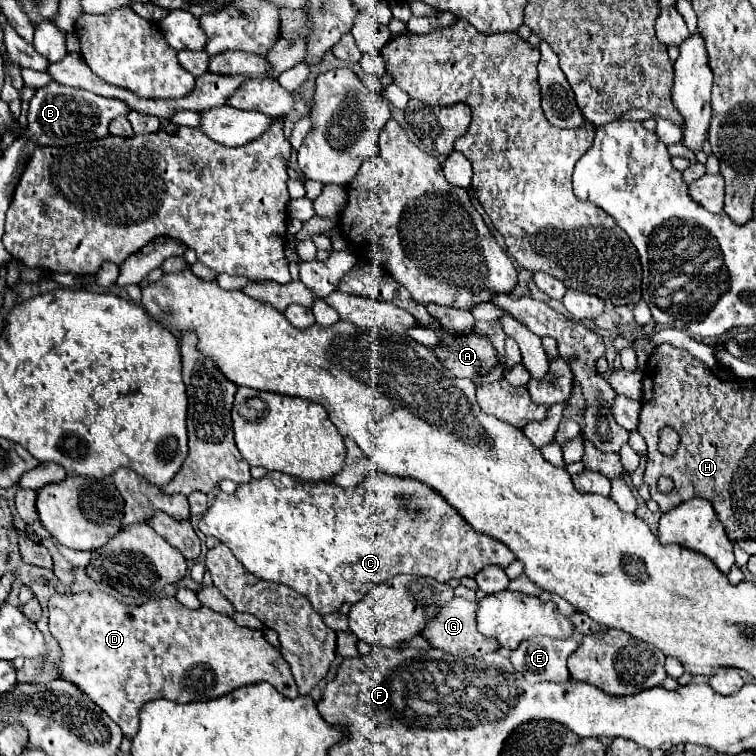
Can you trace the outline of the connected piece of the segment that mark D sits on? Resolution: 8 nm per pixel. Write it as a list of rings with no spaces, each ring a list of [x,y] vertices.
[[[80,592],[80,594],[54,594],[50,596],[48,600],[48,626],[50,626],[50,632],[52,636],[58,640],[58,646],[60,646],[60,660],[56,662],[56,670],[58,670],[58,678],[60,680],[66,680],[66,682],[72,682],[76,684],[76,688],[86,694],[88,698],[92,698],[92,702],[96,702],[96,706],[100,706],[122,730],[124,738],[134,738],[136,732],[138,732],[138,712],[140,712],[140,706],[144,702],[150,702],[150,700],[156,700],[156,698],[166,698],[166,700],[174,700],[174,702],[200,702],[200,700],[214,700],[214,698],[220,698],[240,686],[246,686],[246,684],[256,684],[256,682],[270,682],[280,694],[284,694],[286,698],[296,698],[298,696],[298,688],[296,688],[296,682],[294,682],[294,676],[290,672],[290,666],[286,664],[286,660],[280,656],[278,648],[274,648],[272,644],[268,644],[262,636],[260,630],[250,630],[250,628],[240,628],[238,624],[234,624],[234,620],[230,616],[224,616],[224,614],[218,614],[214,610],[208,610],[208,608],[198,608],[198,610],[188,610],[186,606],[182,606],[176,598],[160,598],[160,600],[150,600],[150,602],[144,602],[140,606],[128,606],[128,604],[122,604],[118,602],[114,596],[110,594],[104,594],[104,592]]]

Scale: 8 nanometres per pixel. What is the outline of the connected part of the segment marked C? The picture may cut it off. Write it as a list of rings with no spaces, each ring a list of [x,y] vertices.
[[[382,470],[370,472],[364,484],[348,490],[330,482],[308,482],[282,472],[268,472],[258,480],[252,478],[240,484],[234,494],[218,492],[212,506],[200,518],[198,530],[224,542],[254,576],[286,584],[306,596],[320,616],[336,612],[344,602],[356,604],[368,590],[398,574],[418,574],[448,582],[450,578],[474,578],[484,566],[492,564],[506,568],[516,560],[506,544],[472,530],[472,526],[468,526],[440,494],[428,490],[424,482],[392,478]]]

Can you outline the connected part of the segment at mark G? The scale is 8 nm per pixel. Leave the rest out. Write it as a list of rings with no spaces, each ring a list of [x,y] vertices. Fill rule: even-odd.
[[[452,598],[452,602],[440,606],[432,618],[428,618],[428,626],[420,630],[420,636],[430,642],[432,648],[450,652],[450,654],[460,654],[460,656],[472,656],[472,658],[482,658],[488,652],[496,652],[500,644],[494,638],[484,638],[474,622],[474,612],[476,612],[476,602],[468,602],[464,598]]]

